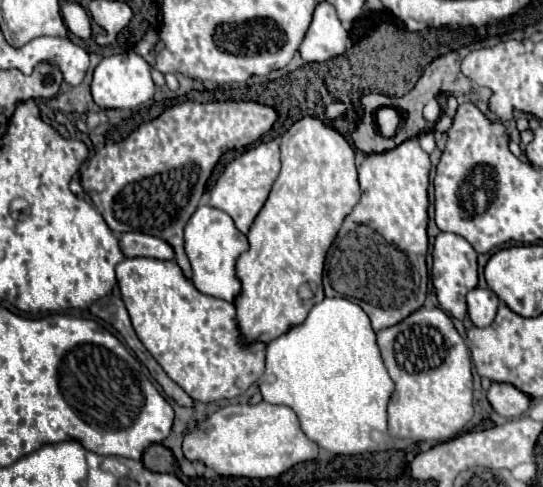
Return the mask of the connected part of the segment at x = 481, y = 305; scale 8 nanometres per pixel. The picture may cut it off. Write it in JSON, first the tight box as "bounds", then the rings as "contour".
{"bounds":[467,288,499,326],"contour":[[[473,288],[467,294],[467,314],[475,326],[489,326],[495,320],[499,298],[491,290]]]}

